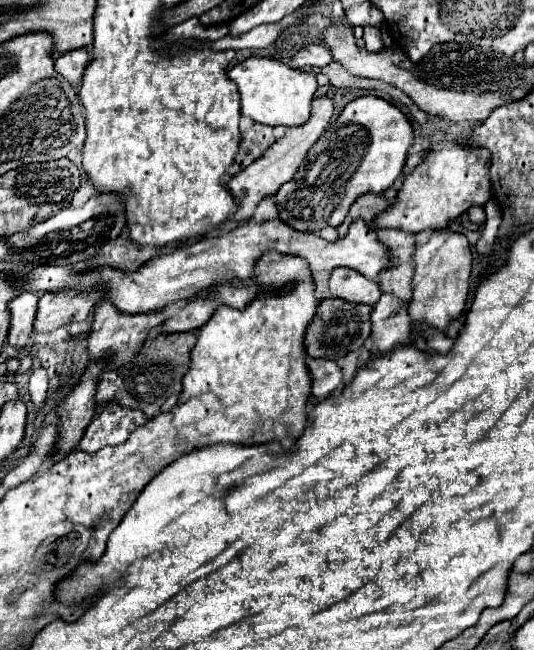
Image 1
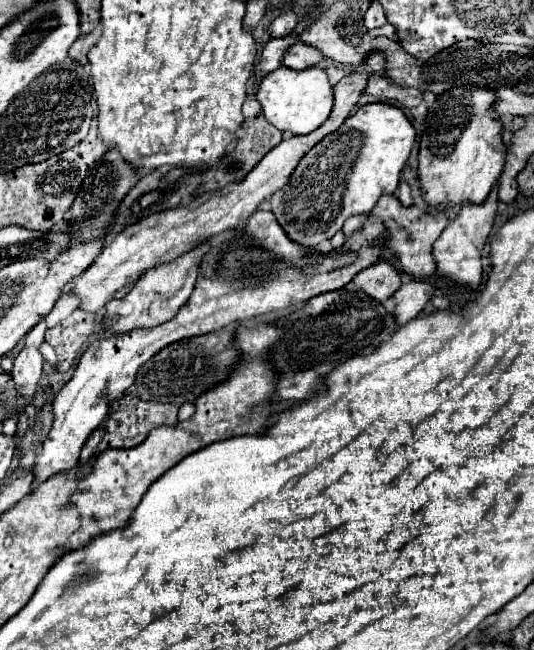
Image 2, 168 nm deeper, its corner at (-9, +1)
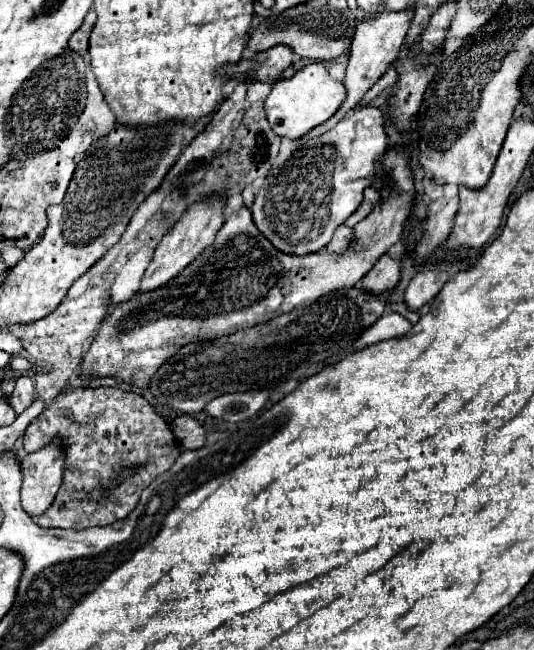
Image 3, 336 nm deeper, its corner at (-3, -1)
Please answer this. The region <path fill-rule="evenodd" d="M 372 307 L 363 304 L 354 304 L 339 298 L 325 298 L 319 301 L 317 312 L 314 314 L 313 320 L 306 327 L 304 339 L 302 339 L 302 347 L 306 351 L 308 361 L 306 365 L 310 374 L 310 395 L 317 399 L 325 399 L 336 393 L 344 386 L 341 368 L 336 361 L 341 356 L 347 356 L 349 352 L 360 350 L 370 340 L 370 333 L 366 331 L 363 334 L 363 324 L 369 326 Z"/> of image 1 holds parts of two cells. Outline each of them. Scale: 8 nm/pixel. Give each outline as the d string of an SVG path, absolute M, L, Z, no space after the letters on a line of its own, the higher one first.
M325 298L319 301L317 312L313 320L306 327L302 347L306 351L308 359L327 359L337 361L341 356L347 356L349 352L360 350L370 340L370 333L363 334L363 324L369 326L372 307L363 304L354 304L339 298Z
M308 359L306 365L310 374L310 395L325 399L344 386L341 368L334 360Z

